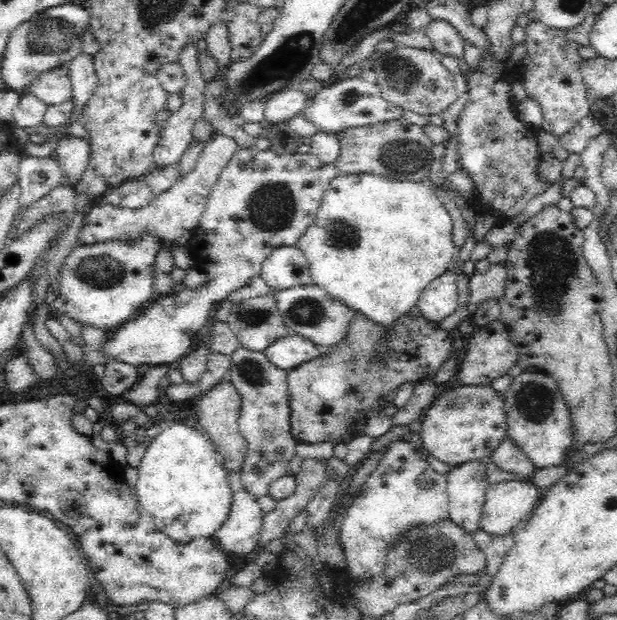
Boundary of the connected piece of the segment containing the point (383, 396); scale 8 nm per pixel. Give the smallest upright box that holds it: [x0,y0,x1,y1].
[286,311,465,446]

